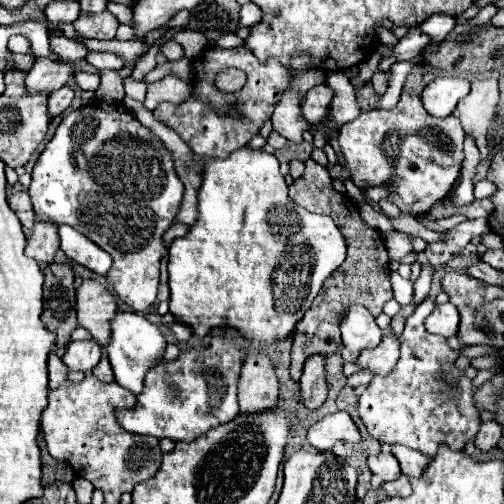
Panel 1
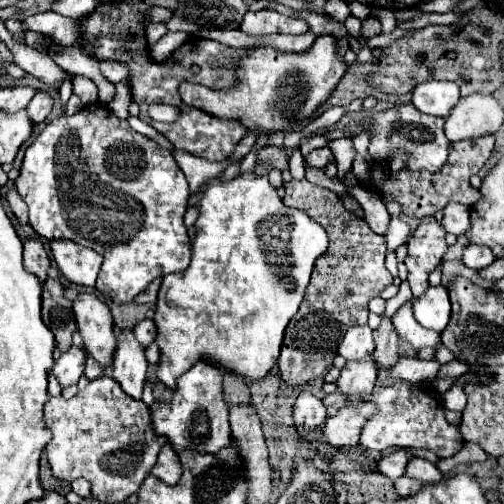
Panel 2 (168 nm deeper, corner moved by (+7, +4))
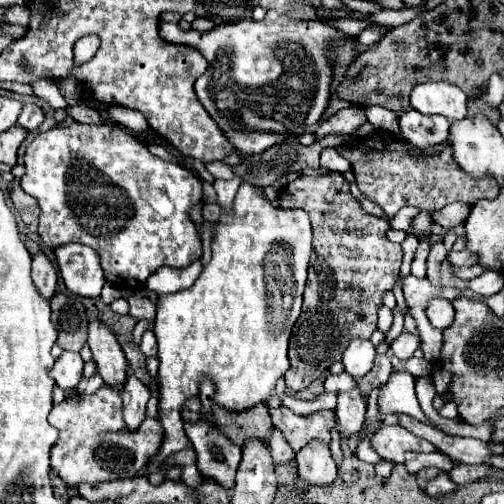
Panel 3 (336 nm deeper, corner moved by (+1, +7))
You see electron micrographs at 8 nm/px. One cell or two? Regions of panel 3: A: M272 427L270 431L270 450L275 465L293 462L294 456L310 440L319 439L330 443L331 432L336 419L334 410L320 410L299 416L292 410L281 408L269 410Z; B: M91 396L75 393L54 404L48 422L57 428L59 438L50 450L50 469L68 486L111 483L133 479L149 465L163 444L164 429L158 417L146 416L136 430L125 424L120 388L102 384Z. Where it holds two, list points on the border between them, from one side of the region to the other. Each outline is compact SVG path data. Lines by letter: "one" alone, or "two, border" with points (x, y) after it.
A: two, border (272, 426), (274, 425), (282, 433), (288, 445), (295, 453)
B: one

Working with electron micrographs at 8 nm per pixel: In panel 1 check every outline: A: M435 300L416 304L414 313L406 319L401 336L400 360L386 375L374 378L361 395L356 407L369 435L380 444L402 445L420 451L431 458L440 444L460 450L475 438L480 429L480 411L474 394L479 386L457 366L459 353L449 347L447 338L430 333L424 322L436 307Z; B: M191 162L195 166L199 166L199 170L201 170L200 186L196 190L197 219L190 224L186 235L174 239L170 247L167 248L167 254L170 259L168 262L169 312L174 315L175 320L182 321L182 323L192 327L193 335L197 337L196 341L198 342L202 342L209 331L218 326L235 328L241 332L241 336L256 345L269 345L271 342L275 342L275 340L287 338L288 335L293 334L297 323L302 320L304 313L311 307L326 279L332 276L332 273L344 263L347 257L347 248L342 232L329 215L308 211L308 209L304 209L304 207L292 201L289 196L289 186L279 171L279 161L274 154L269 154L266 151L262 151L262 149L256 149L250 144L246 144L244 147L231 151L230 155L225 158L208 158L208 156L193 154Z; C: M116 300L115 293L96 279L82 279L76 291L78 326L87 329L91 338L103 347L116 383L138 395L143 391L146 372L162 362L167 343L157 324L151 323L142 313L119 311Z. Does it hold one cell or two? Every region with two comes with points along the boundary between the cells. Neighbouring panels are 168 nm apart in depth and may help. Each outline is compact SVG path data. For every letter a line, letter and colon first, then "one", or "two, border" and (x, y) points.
A: one
B: one
C: two, border (117, 309), (108, 321), (110, 335), (104, 349)

